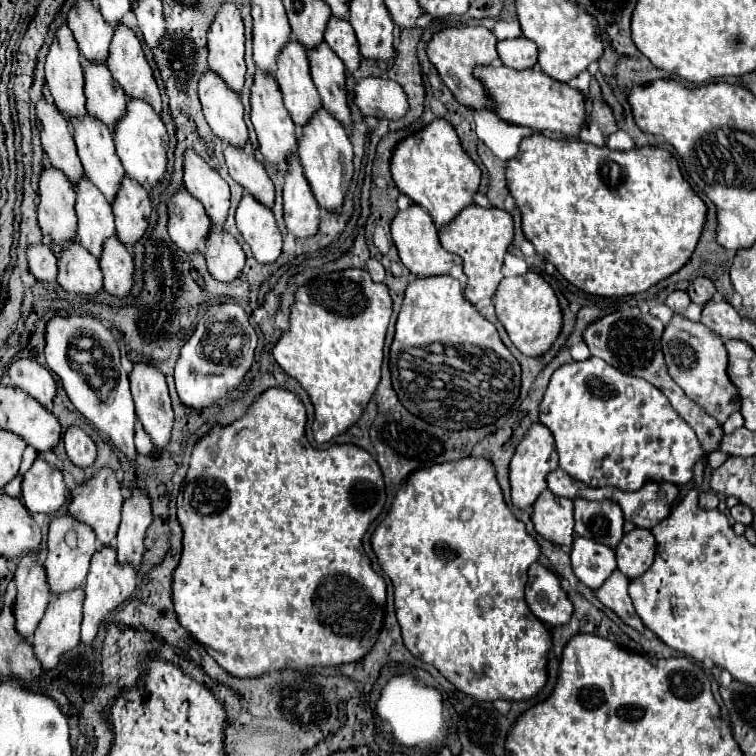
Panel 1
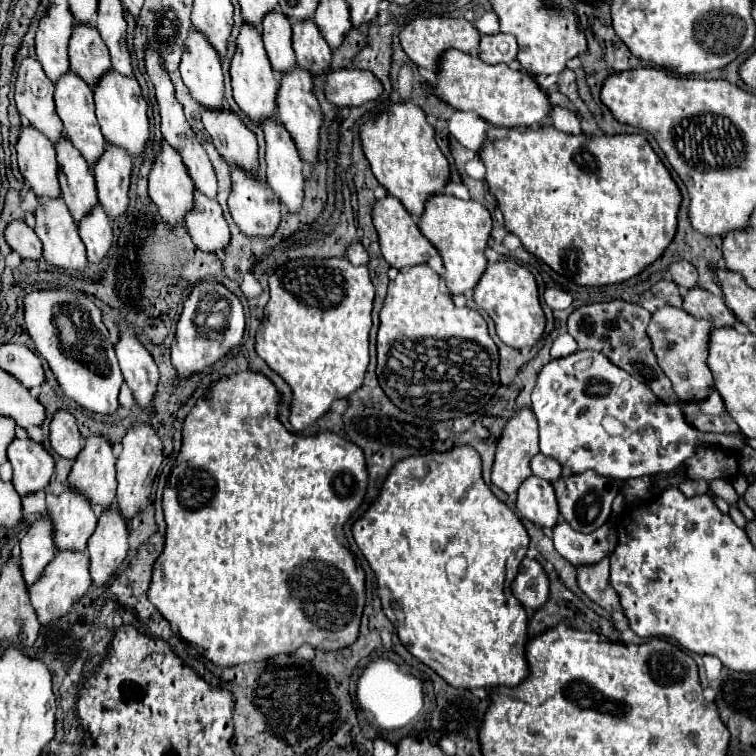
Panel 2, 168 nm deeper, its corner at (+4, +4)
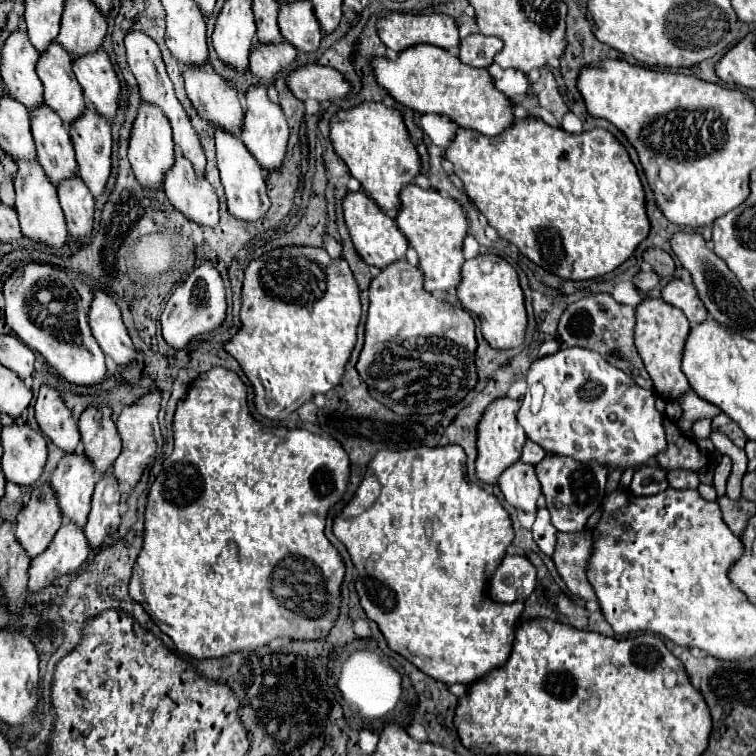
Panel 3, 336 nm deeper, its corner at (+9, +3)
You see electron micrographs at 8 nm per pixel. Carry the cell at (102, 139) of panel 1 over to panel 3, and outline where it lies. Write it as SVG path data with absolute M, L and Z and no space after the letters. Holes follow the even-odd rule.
M58 44L50 46L46 54L40 54L36 72L44 84L44 102L66 126L72 126L86 110L82 86L72 72L72 58Z

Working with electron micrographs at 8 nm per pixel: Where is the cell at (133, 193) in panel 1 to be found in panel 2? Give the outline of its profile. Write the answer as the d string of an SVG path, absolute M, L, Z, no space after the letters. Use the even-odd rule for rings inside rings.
M105 141L105 151L103 157L95 161L93 177L99 203L111 217L119 217L127 209L131 165L131 155L125 149L119 149L117 145L107 145Z

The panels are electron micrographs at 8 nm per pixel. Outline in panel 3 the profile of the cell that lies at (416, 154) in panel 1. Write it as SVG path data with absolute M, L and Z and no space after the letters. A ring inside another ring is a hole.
M364 102L350 110L342 110L330 120L330 140L336 154L346 162L350 174L362 182L362 188L370 198L388 214L398 212L402 206L402 188L406 188L422 170L422 160L400 110L388 108L382 102Z

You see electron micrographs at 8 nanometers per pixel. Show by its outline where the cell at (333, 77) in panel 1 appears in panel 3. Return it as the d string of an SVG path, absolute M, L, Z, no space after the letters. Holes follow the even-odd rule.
M294 2L294 6L282 6L278 26L288 44L298 52L316 52L320 46L320 26L314 18L310 2Z

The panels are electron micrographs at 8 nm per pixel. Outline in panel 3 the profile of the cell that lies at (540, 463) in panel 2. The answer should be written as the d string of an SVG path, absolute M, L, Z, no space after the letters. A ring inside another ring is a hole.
M526 442L526 448L522 450L522 462L526 462L526 464L532 464L532 466L536 466L538 462L542 462L544 460L544 456L546 456L546 452L538 446L538 444L534 444L534 442Z

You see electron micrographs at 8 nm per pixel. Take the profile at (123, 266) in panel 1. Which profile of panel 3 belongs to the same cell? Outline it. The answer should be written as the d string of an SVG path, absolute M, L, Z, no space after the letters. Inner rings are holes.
M80 178L66 180L58 188L58 198L66 214L68 232L76 240L90 236L94 226L94 196L90 194L90 190L86 190L86 184Z

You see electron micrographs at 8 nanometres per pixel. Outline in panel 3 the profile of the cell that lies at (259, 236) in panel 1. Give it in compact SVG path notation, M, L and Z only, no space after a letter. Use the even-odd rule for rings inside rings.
M216 128L216 158L218 158L222 186L226 190L228 212L242 222L256 222L256 220L264 218L266 212L270 210L270 200L266 194L266 180L262 176L260 164L246 150L242 140L238 136L232 136L232 134Z

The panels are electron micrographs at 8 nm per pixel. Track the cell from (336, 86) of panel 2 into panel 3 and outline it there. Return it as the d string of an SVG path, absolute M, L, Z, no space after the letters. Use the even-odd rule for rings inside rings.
M306 64L304 68L298 68L288 76L288 86L296 98L314 98L318 102L340 100L352 92L352 84L338 70L322 64Z

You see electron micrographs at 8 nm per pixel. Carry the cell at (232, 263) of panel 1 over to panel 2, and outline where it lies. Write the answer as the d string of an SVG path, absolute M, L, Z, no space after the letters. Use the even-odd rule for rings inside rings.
M195 189L193 209L185 217L185 225L197 249L205 253L217 253L229 245L229 227L221 205L215 199L199 193L199 189Z

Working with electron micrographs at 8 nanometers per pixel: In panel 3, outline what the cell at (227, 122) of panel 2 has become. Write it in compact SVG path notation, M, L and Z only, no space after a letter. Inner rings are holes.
M212 68L184 70L186 94L194 104L196 112L210 122L220 126L234 136L240 136L244 122L244 106L234 86L222 80Z

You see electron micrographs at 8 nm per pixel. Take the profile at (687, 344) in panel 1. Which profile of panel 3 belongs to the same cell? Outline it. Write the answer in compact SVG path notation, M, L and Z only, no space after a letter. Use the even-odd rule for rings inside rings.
M646 298L636 308L636 348L644 360L644 366L654 382L656 392L666 400L680 400L690 390L690 382L682 372L682 354L690 334L690 322L682 310L670 306L662 298Z

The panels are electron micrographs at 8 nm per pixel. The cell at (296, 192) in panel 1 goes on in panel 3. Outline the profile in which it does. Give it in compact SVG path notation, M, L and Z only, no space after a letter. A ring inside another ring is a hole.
M264 86L246 92L246 118L240 138L266 172L274 172L282 168L282 162L286 158L286 146L288 146L288 122L282 108L268 98Z

